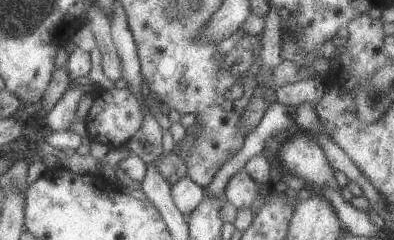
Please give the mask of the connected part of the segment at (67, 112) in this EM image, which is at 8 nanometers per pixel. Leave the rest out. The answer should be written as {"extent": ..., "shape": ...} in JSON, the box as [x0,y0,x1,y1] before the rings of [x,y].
{"extent":[46,85,100,131],"shape":[[[74,85],[70,92],[66,93],[66,98],[59,102],[52,112],[46,114],[47,124],[56,131],[68,130],[74,127],[74,122],[78,120],[78,110],[80,110],[80,100],[84,98],[87,92],[95,92],[100,90],[98,86],[91,85]]]}

